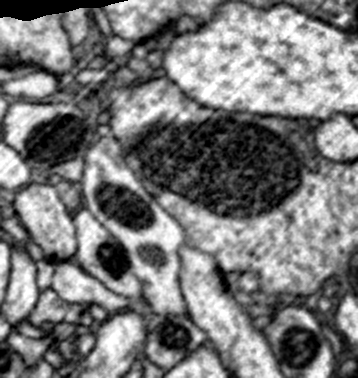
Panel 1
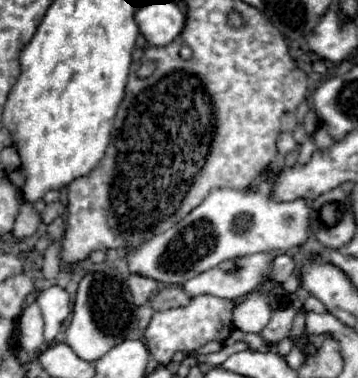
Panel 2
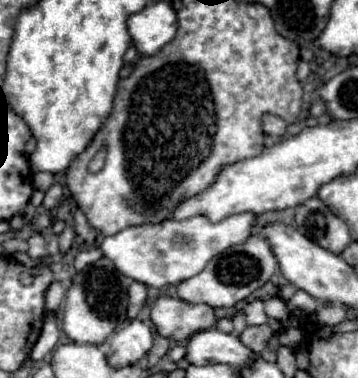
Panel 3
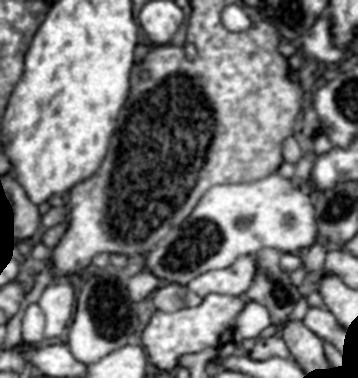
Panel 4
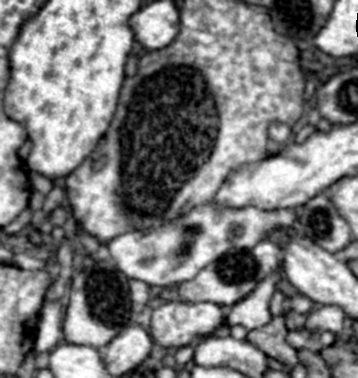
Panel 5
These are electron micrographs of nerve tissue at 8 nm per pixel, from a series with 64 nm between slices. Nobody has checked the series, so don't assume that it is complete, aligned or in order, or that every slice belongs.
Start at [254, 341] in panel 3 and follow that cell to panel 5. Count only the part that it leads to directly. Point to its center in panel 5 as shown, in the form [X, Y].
[272, 339]

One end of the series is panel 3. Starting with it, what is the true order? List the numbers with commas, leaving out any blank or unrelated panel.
3, 5, 1, 2, 4

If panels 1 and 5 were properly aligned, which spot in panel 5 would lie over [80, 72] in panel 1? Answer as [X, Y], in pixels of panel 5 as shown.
[46, 266]

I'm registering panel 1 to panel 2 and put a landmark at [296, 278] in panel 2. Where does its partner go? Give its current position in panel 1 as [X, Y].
[112, 320]

